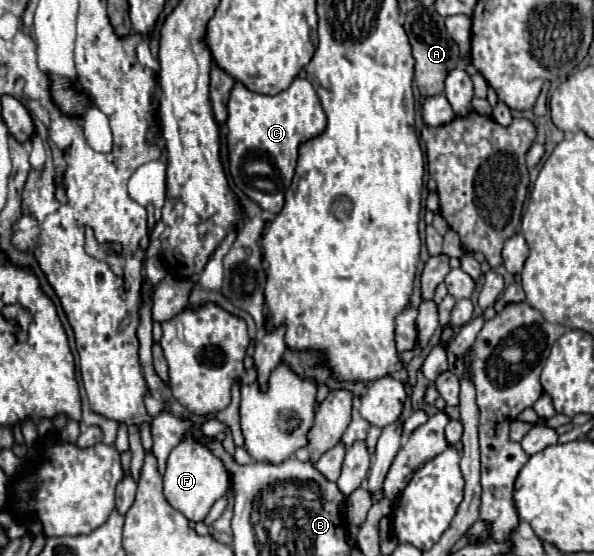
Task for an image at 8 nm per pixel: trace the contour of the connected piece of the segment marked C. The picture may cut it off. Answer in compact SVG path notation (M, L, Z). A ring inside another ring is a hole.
M297 77L287 91L281 91L279 95L261 95L237 83L231 91L227 111L229 169L235 185L259 203L261 209L279 213L295 173L299 145L319 137L327 127L327 115L313 85L307 79Z

